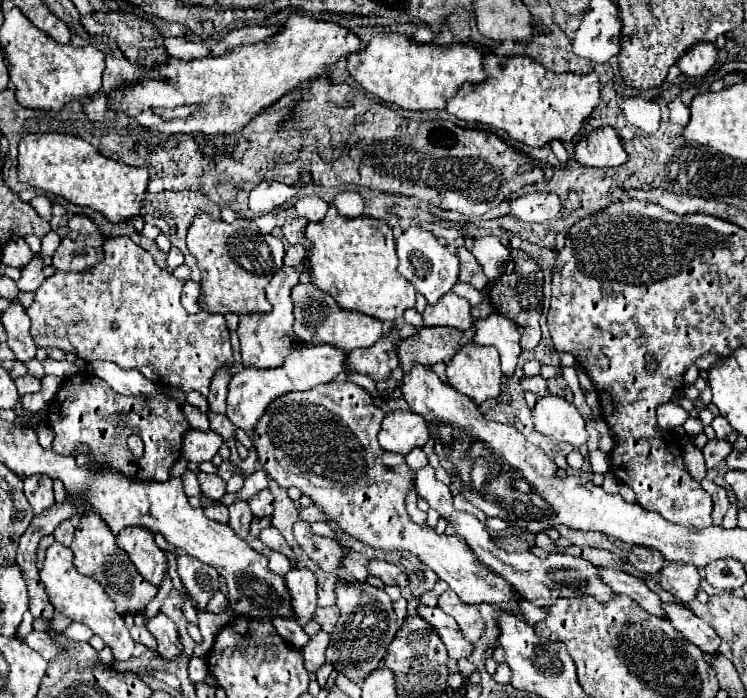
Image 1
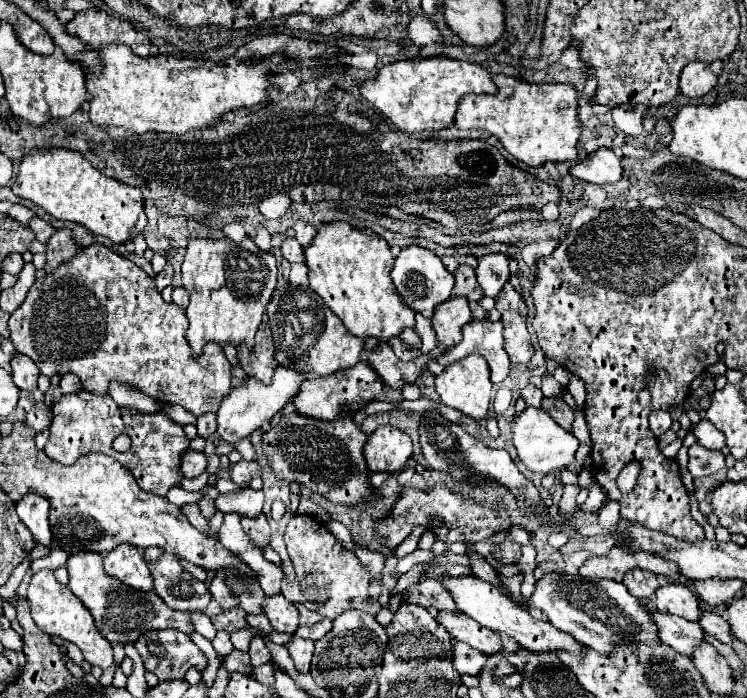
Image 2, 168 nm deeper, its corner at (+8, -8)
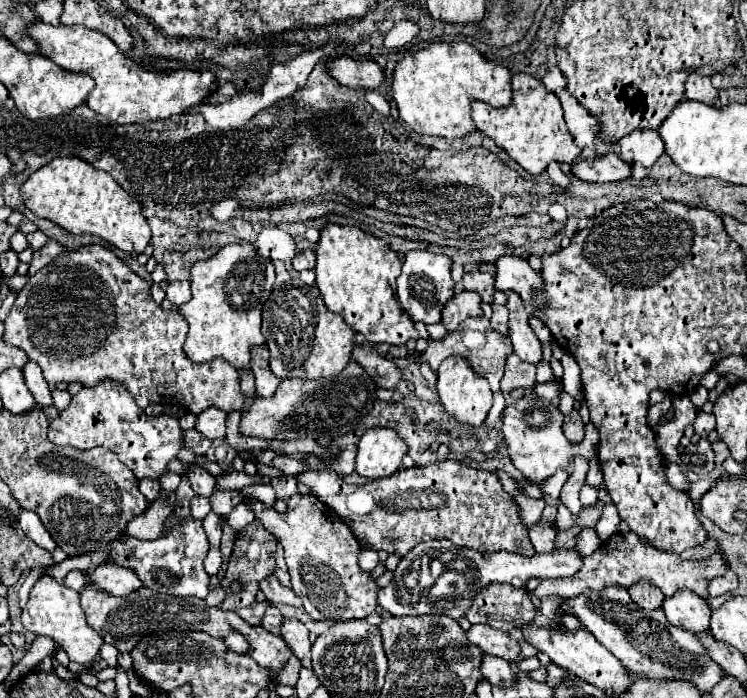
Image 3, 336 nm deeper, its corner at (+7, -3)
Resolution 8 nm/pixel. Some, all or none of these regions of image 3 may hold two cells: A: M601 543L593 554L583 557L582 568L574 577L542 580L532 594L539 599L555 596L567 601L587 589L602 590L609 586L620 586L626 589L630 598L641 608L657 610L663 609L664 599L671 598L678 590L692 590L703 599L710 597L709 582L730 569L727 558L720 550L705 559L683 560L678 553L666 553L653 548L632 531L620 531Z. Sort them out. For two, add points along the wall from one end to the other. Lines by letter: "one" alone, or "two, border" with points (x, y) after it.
A: two, border (626, 590), (640, 580), (647, 580), (653, 583), (665, 597)

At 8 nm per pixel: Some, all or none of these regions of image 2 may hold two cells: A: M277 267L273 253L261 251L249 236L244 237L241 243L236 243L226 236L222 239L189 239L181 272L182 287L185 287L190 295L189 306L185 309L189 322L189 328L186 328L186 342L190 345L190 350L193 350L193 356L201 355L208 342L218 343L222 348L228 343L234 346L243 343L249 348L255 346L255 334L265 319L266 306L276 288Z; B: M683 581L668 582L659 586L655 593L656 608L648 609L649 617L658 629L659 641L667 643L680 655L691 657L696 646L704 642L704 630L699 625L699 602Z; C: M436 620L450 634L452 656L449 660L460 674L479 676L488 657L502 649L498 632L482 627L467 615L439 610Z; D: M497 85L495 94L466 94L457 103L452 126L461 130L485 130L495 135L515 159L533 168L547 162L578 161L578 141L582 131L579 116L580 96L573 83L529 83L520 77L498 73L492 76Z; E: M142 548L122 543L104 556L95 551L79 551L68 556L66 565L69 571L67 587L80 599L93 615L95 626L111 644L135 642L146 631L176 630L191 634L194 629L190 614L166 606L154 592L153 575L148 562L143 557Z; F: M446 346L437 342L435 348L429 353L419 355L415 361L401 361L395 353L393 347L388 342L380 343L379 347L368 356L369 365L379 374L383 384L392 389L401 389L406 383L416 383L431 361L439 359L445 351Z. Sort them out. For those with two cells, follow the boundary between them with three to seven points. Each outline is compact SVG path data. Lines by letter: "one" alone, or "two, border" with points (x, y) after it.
A: one
B: two, border (657, 608), (661, 613), (676, 614), (697, 622)
C: two, border (450, 637), (453, 636), (462, 642), (466, 642), (488, 656)
D: one
E: two, border (104, 556), (103, 569), (111, 577), (117, 578), (134, 589), (153, 592)
F: one

